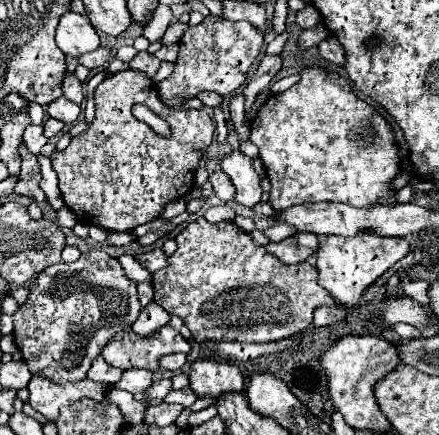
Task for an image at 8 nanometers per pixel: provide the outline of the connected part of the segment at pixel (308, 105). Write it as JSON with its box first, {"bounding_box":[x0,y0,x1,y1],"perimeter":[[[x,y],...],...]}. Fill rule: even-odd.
{"bounding_box":[250,67,400,211],"perimeter":[[[306,67],[302,79],[290,89],[270,95],[260,107],[254,121],[250,121],[250,141],[260,149],[260,159],[272,183],[270,203],[282,211],[300,203],[338,201],[354,207],[374,205],[380,197],[390,195],[390,183],[400,171],[396,137],[382,115],[368,103],[358,99],[348,79],[336,71],[326,73],[318,67]]]}

